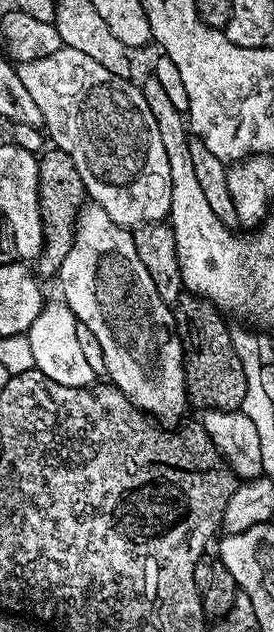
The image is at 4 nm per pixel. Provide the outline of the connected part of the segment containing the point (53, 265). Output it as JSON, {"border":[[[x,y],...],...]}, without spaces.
{"border":[[[55,146],[49,148],[43,155],[37,156],[38,161],[38,204],[40,205],[40,221],[42,222],[42,253],[36,260],[37,274],[43,280],[53,280],[57,276],[60,265],[64,265],[64,257],[68,257],[68,249],[74,240],[74,223],[78,220],[78,210],[87,198],[84,181],[80,181],[80,173],[76,173],[76,165],[72,165],[72,157]]]}

